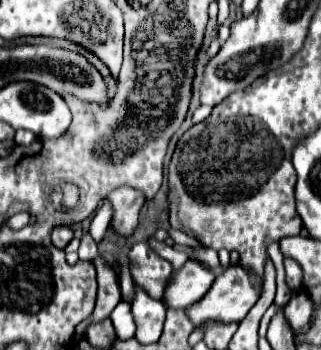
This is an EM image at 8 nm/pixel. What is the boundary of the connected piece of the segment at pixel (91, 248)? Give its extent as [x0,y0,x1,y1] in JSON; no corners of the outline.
[78,235,98,263]

